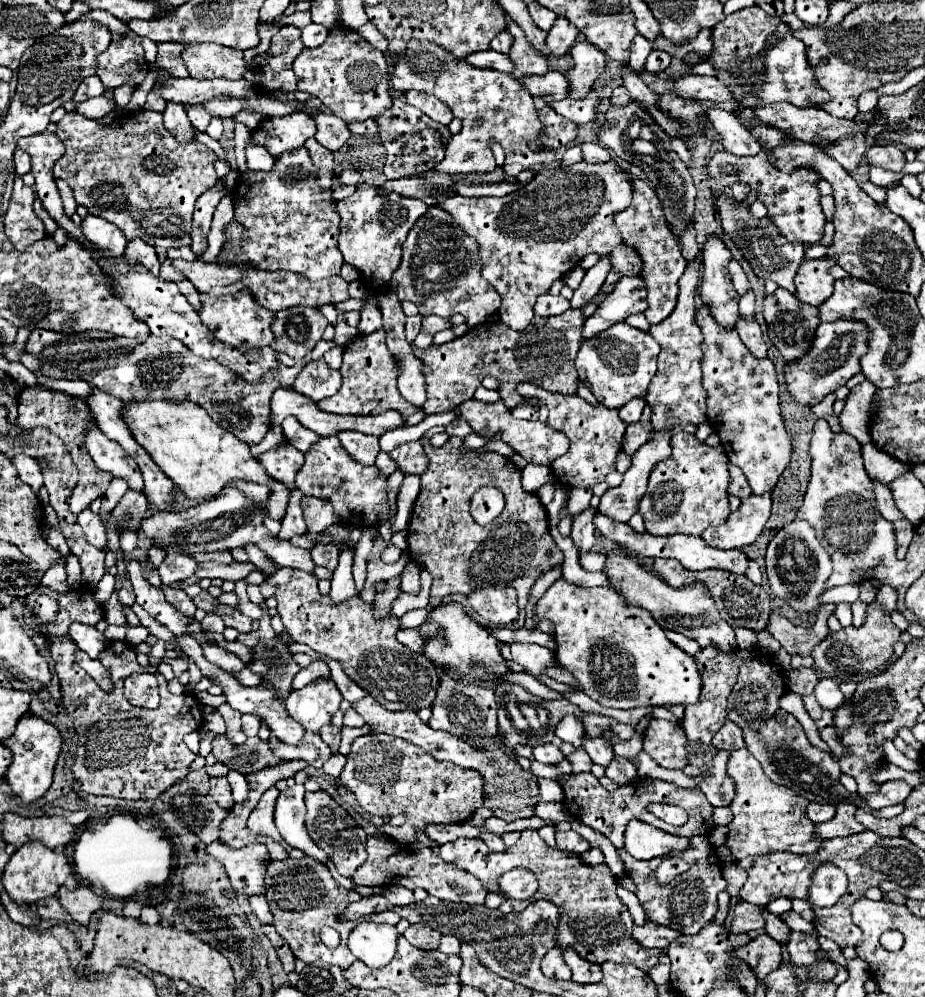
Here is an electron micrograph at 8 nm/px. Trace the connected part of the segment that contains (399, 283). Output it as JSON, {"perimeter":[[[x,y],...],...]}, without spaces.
{"perimeter":[[[428,207],[428,211],[410,229],[402,251],[402,263],[392,275],[390,289],[400,297],[400,301],[416,303],[420,315],[452,317],[462,313],[468,319],[468,325],[476,327],[484,323],[488,315],[498,311],[500,297],[480,275],[482,261],[478,255],[478,243],[468,237],[442,207]]]}

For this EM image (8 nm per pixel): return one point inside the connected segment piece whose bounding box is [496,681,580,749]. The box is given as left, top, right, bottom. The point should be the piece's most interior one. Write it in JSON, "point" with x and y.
{"point":[524,718]}

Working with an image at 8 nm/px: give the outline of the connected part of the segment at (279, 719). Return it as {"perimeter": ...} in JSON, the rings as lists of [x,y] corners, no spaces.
{"perimeter":[[[176,637],[176,641],[182,645],[182,651],[198,665],[198,669],[202,671],[202,677],[210,679],[212,685],[218,685],[218,687],[222,689],[222,693],[226,695],[226,701],[228,701],[228,705],[230,705],[232,709],[236,709],[236,711],[240,711],[240,713],[258,715],[258,717],[272,729],[272,733],[274,733],[280,741],[284,741],[284,743],[288,743],[288,745],[298,745],[298,743],[300,743],[300,739],[304,737],[304,727],[302,727],[300,723],[296,723],[296,721],[288,715],[288,711],[286,711],[286,707],[284,707],[284,699],[280,697],[280,693],[278,693],[276,689],[264,687],[264,685],[244,687],[244,685],[240,685],[240,683],[236,681],[236,677],[232,677],[230,673],[222,671],[218,665],[210,663],[210,661],[204,657],[202,647],[200,647],[194,639],[190,639],[190,637]]]}

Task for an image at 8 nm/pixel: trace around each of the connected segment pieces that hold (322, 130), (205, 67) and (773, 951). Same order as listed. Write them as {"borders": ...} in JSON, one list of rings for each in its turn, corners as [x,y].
{"borders":[[[[314,109],[312,117],[318,125],[318,131],[314,137],[322,147],[326,147],[330,151],[338,151],[348,141],[350,131],[348,131],[346,123],[340,121],[336,115],[324,115],[322,111]]],[[[216,43],[190,45],[184,49],[182,59],[194,79],[240,79],[246,71],[242,51],[228,49]]],[[[762,933],[756,939],[752,939],[748,945],[736,947],[732,951],[734,957],[742,959],[746,965],[754,967],[754,973],[758,975],[758,979],[764,981],[764,977],[780,967],[782,961],[782,945],[778,941],[774,941],[770,935]]]]}

